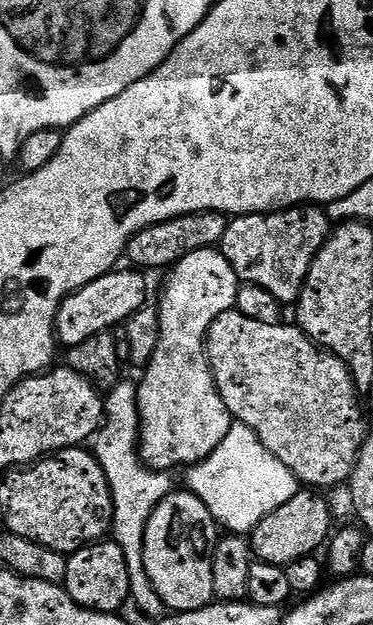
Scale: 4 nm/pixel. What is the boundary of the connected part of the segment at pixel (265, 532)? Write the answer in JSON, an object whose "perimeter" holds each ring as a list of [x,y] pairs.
{"perimeter":[[[302,488],[299,489],[298,494],[296,496],[292,496],[292,500],[288,500],[288,504],[280,504],[280,508],[276,508],[276,512],[272,512],[268,516],[264,518],[260,522],[260,524],[256,524],[256,528],[249,535],[250,545],[252,547],[252,553],[259,562],[267,562],[268,564],[276,564],[277,566],[287,566],[288,564],[292,564],[292,560],[300,560],[301,558],[308,558],[319,553],[318,549],[325,547],[327,545],[328,539],[331,537],[332,529],[330,530],[330,525],[333,524],[334,518],[330,515],[330,506],[326,503],[325,493],[319,492],[314,488]]]}

